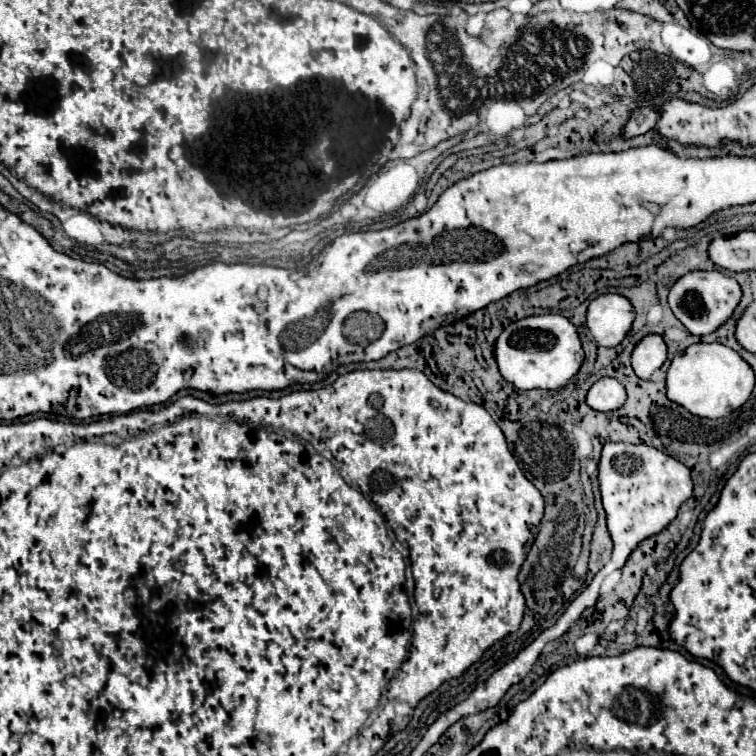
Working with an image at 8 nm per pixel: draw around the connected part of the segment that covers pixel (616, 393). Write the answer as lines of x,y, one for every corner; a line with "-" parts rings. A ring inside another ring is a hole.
600,378
588,392
586,402
592,410
598,412
612,412
624,406
626,390
616,378

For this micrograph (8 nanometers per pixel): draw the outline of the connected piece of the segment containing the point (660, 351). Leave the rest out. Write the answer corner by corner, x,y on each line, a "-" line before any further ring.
650,334
646,336
632,352
632,368
638,378
648,380
654,370
658,370
668,356
668,348
662,336

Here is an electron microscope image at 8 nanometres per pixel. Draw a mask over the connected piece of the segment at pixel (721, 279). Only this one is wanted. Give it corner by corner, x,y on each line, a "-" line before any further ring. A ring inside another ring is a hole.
716,270
690,272
690,274
682,276
682,280
676,280
676,284
674,284
674,288
670,290
670,296
668,296
668,304
674,312
674,316
694,336
706,336
706,334
714,332
716,328
720,328
734,314
740,300
742,300
740,284
734,278
724,276

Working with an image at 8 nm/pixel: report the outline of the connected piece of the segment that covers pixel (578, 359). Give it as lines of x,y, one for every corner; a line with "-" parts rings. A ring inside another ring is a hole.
542,314
512,322
496,340
494,354
500,374
520,390
564,388
578,374
584,362
580,336
574,324
560,314

